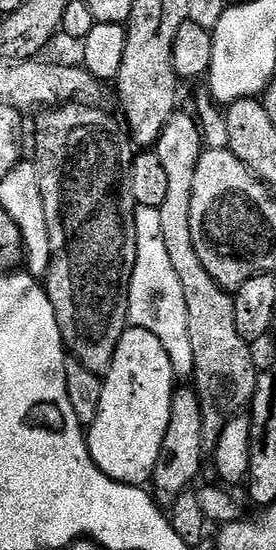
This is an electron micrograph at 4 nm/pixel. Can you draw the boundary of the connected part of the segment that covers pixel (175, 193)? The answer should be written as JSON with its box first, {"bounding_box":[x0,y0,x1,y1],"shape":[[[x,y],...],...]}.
{"bounding_box":[153,110,259,445],"shape":[[[176,110],[174,114],[169,118],[169,122],[165,126],[165,130],[161,132],[161,138],[159,143],[155,145],[153,151],[161,158],[161,162],[165,165],[165,174],[169,181],[169,194],[165,194],[165,202],[159,209],[161,214],[161,230],[165,234],[165,247],[169,249],[169,258],[173,261],[173,270],[177,270],[177,278],[181,278],[181,290],[185,290],[185,314],[187,315],[187,321],[189,322],[189,342],[193,342],[193,362],[195,363],[195,374],[193,377],[193,390],[199,396],[201,402],[201,422],[203,423],[203,439],[208,445],[218,445],[220,438],[223,436],[223,431],[227,428],[227,423],[233,419],[233,417],[240,415],[250,405],[251,399],[255,397],[255,387],[259,381],[257,375],[257,367],[255,368],[255,356],[251,353],[252,345],[245,339],[241,338],[241,334],[237,334],[237,321],[233,310],[235,309],[234,295],[228,289],[222,288],[218,282],[213,278],[209,278],[209,270],[205,270],[205,266],[201,266],[201,258],[197,258],[197,250],[193,246],[193,234],[191,233],[191,227],[189,226],[189,214],[191,210],[191,203],[193,202],[193,178],[197,175],[197,162],[201,162],[203,153],[205,151],[203,133],[200,132],[200,124],[198,119],[189,111]]]}

